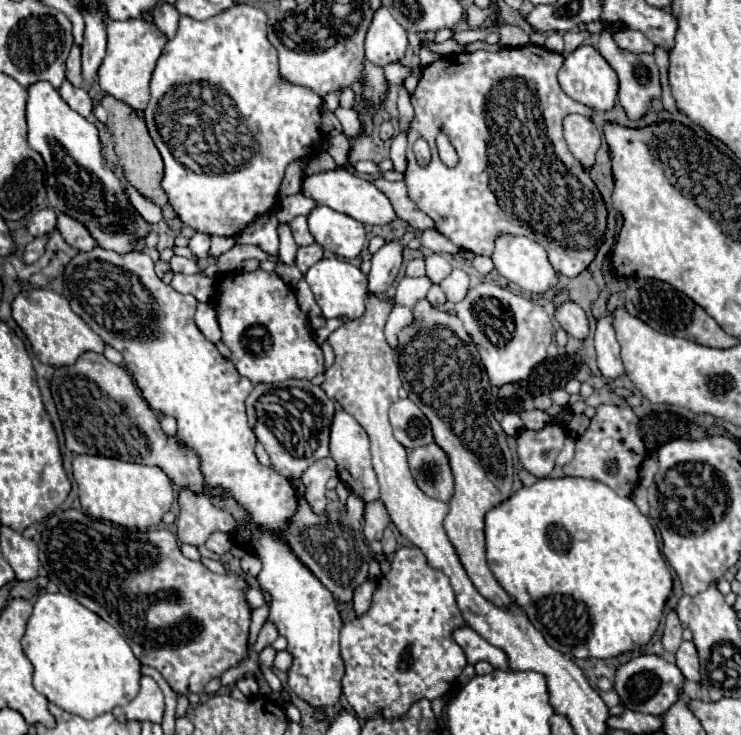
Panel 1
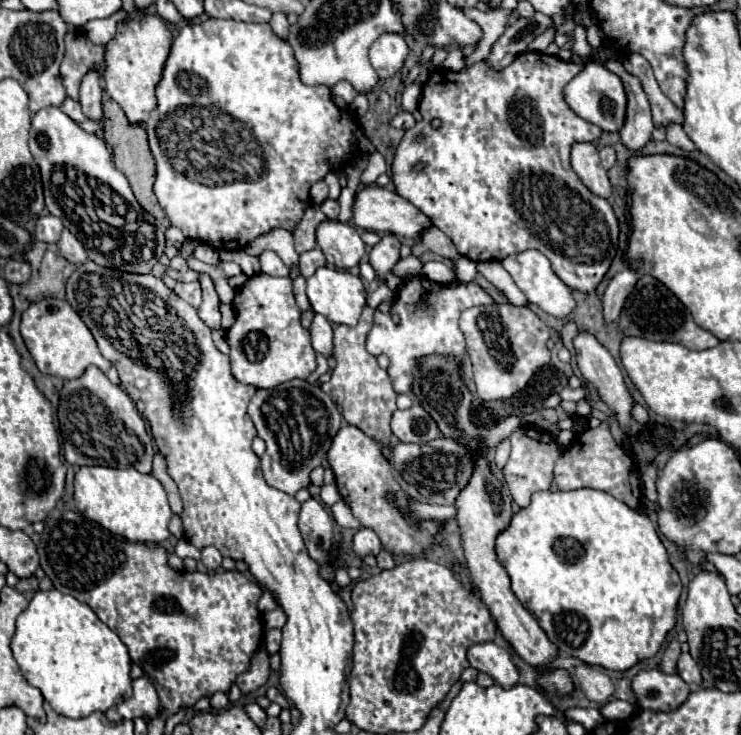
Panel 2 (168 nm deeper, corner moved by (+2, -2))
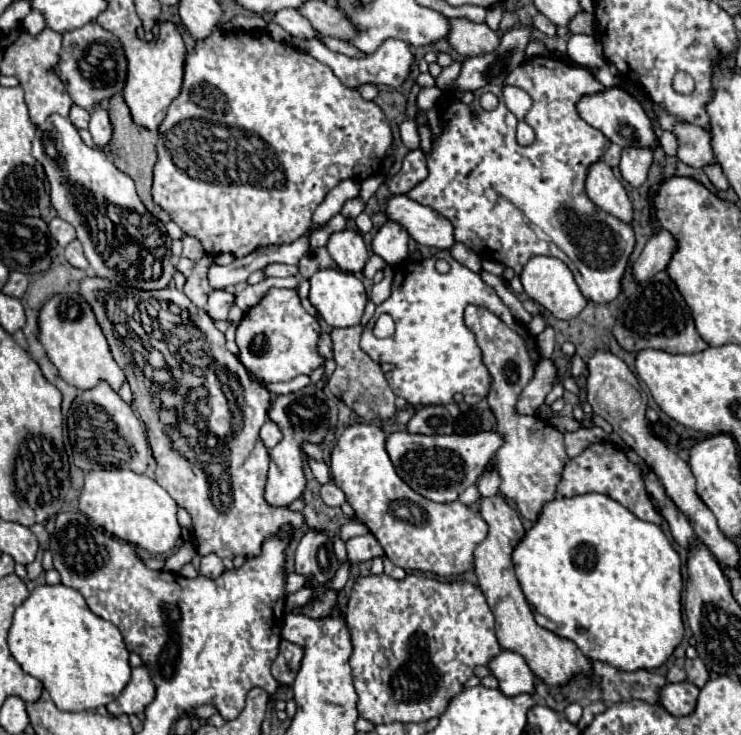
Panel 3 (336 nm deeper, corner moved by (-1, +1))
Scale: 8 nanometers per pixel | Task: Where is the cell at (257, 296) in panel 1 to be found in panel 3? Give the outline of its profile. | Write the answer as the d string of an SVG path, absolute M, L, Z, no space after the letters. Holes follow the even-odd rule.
M272 287L262 297L262 301L244 315L238 325L238 357L242 365L264 383L290 381L296 375L310 375L316 367L322 365L322 357L316 351L318 335L320 323L304 311L296 289Z

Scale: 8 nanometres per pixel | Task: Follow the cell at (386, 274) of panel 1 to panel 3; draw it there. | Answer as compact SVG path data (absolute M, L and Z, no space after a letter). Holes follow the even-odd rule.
M388 221L374 237L372 251L388 265L396 265L408 257L408 233L394 221Z

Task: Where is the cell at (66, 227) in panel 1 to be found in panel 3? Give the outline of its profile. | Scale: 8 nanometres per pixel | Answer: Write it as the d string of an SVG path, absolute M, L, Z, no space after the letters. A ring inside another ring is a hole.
M78 239L70 241L70 243L66 245L64 253L66 253L66 259L68 259L70 265L74 265L74 267L78 267L78 269L88 269L88 261L86 261L86 257L84 257L84 249L82 249L82 243L80 243Z

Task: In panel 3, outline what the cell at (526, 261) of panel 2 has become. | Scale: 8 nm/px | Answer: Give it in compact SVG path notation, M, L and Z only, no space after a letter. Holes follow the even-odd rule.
M536 255L532 257L522 273L520 273L520 281L524 285L524 291L530 299L534 299L538 305L542 305L546 311L550 311L556 319L562 321L570 321L574 317L578 317L578 313L586 307L586 299L582 297L578 285L574 283L574 277L570 275L570 269L556 257L548 257L548 255Z

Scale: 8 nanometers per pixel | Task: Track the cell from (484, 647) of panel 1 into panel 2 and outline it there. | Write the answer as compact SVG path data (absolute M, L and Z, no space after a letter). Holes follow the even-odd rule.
M495 642L473 644L467 652L467 658L473 668L485 672L503 688L511 688L519 682L519 670L513 662L513 656Z

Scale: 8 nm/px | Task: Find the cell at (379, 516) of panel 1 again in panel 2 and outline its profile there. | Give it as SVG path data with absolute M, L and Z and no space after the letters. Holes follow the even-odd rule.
M361 530L353 536L353 550L359 558L365 558L367 554L377 556L381 552L381 542L379 536L371 530Z

